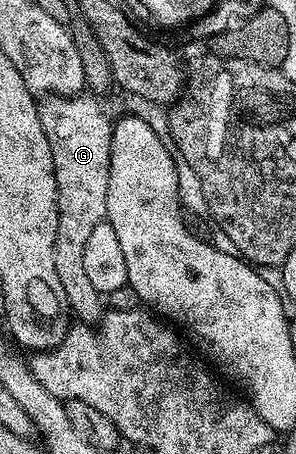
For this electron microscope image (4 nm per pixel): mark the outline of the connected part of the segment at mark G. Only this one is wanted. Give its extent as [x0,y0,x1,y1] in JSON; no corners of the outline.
[38,94,114,326]

